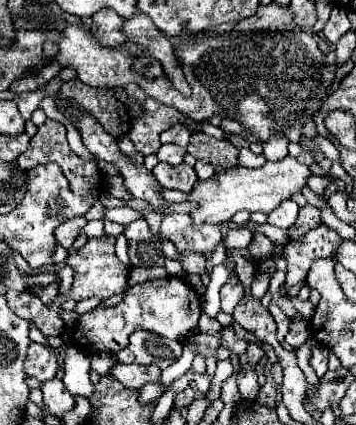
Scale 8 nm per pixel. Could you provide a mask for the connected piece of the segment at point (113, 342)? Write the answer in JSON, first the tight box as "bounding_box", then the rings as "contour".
{"bounding_box":[73,277,201,353],"contour":[[[163,277],[147,283],[133,285],[125,291],[121,303],[113,307],[95,307],[89,313],[83,313],[73,331],[73,341],[85,351],[117,353],[129,343],[129,335],[137,329],[145,329],[153,333],[183,341],[189,335],[199,331],[201,317],[201,295],[179,277]]]}

